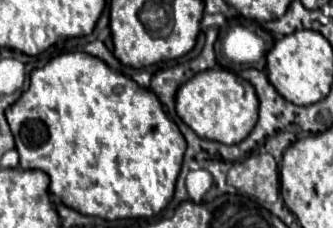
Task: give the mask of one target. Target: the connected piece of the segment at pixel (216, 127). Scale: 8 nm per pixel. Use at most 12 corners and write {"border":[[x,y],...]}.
{"border":[[208,69],[178,89],[200,139],[236,145],[258,121],[252,85]]}

